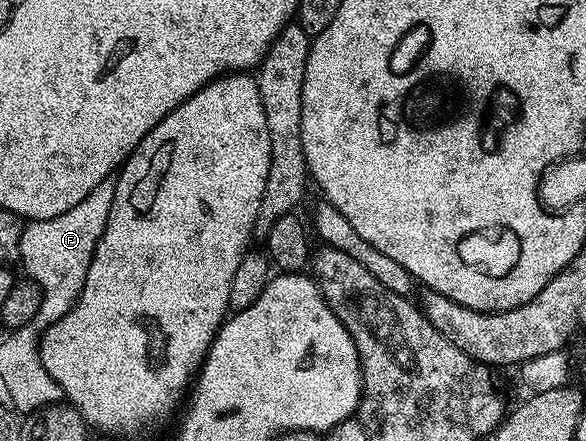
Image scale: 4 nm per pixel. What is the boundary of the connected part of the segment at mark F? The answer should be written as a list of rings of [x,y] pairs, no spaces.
[[[114,176],[101,179],[101,183],[97,183],[97,187],[93,187],[93,191],[89,191],[89,195],[85,195],[85,199],[77,203],[77,207],[65,211],[65,215],[27,221],[24,224],[19,261],[27,272],[24,274],[30,280],[36,281],[43,293],[39,313],[33,322],[36,330],[42,331],[57,323],[57,319],[64,317],[78,301],[85,275],[89,271],[89,263],[93,259],[93,251],[107,226],[109,207],[113,207],[115,182]]]

